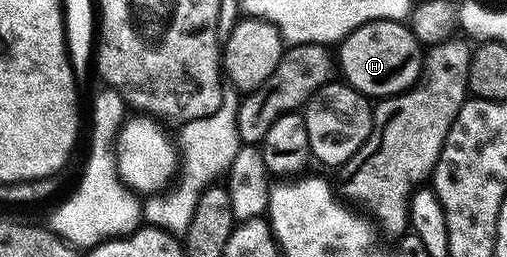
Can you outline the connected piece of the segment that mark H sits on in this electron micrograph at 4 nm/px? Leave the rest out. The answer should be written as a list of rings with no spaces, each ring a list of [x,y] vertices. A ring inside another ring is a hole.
[[[372,21],[347,34],[339,43],[338,49],[341,50],[336,50],[335,61],[344,84],[350,85],[367,98],[393,97],[418,84],[423,46],[408,24],[399,21]]]

